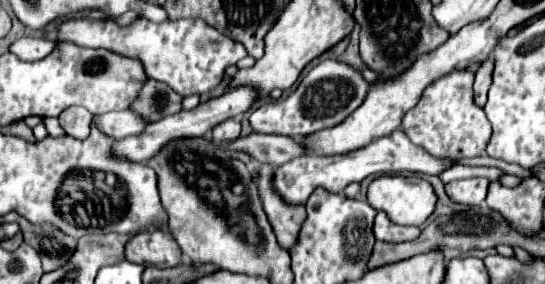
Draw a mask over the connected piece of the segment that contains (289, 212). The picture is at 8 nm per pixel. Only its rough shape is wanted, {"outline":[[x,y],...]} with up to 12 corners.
{"outline":[[256,165],[264,211],[278,245],[294,247],[306,221],[302,205],[286,205],[272,189],[272,167]]}

